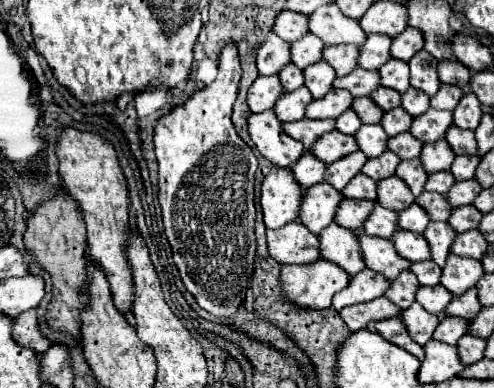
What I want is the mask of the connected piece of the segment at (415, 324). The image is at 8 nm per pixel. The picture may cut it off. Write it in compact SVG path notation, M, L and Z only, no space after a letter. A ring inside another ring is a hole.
M414 302L408 310L402 312L402 320L404 320L410 336L412 336L420 346L424 346L426 342L432 340L432 334L434 334L434 330L436 330L436 324L440 322L438 316L428 314L418 302Z

